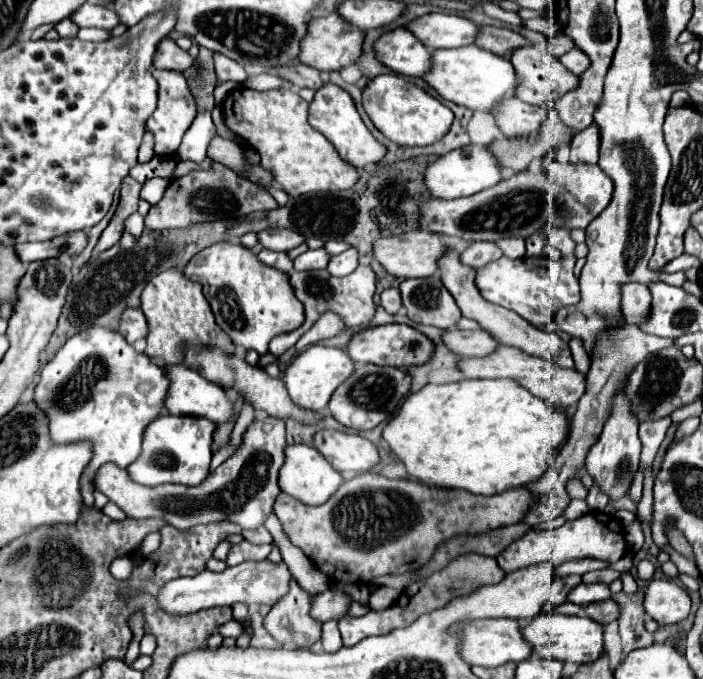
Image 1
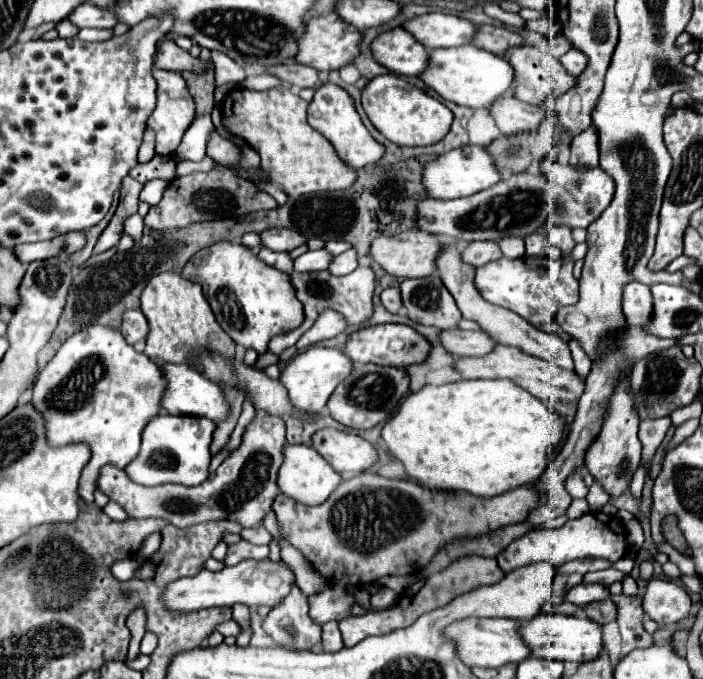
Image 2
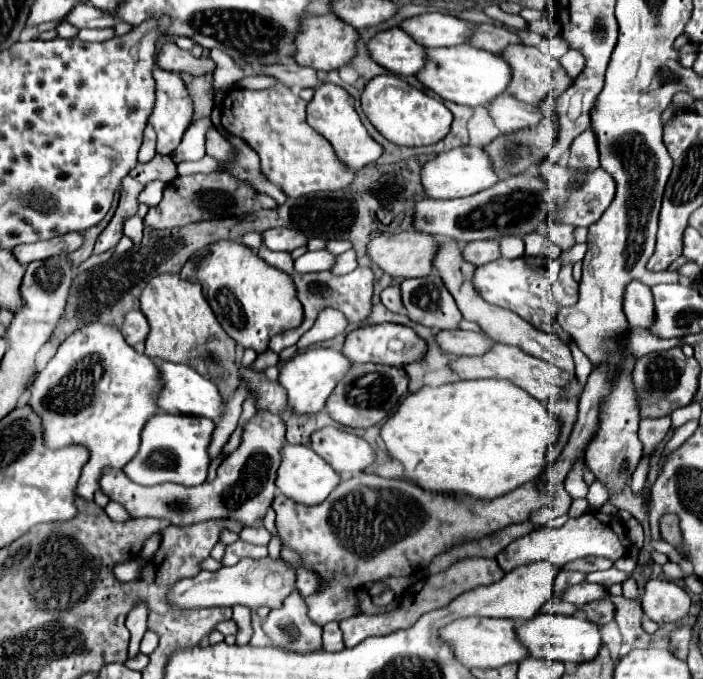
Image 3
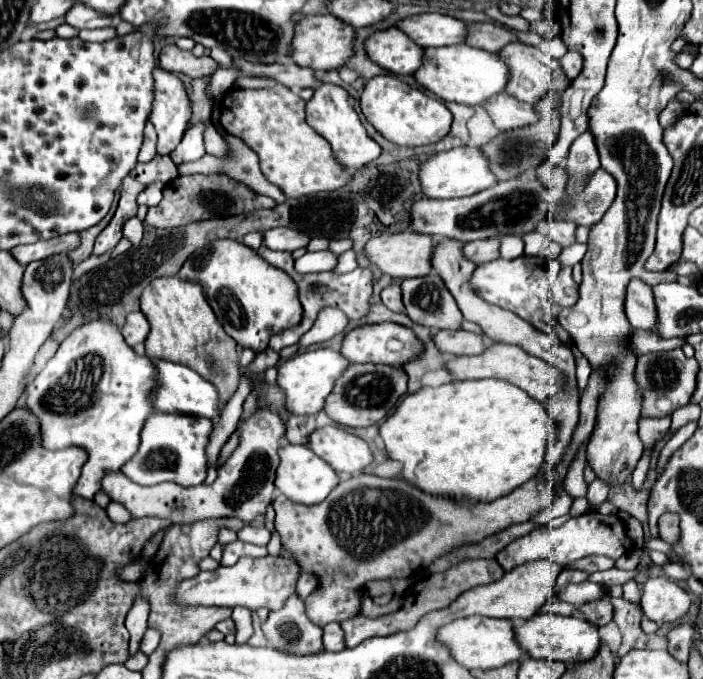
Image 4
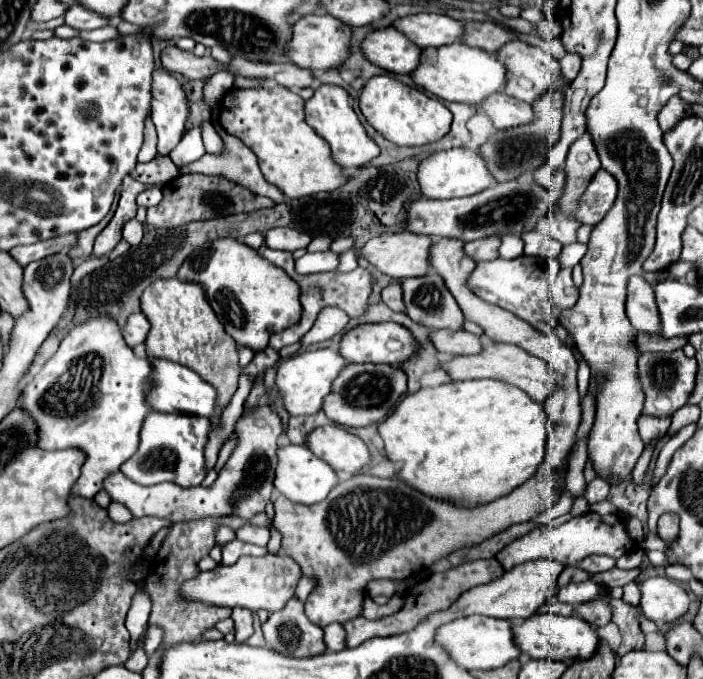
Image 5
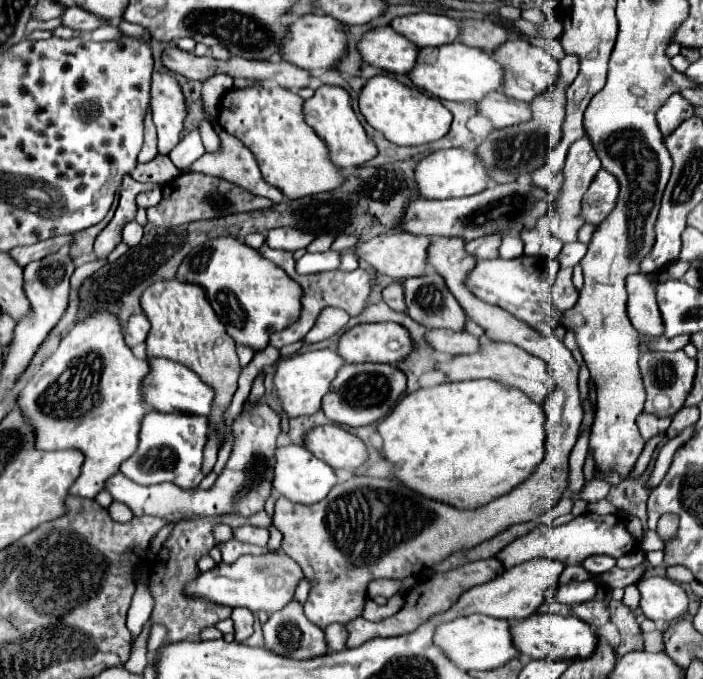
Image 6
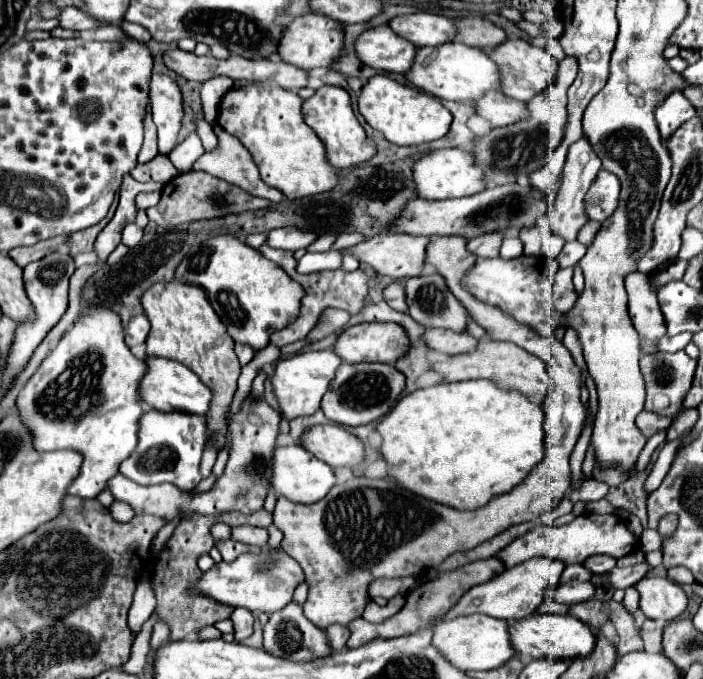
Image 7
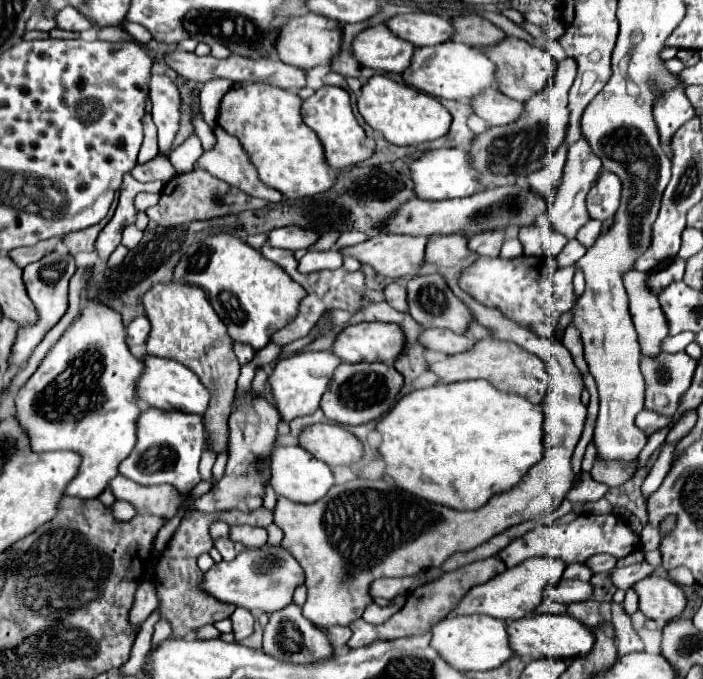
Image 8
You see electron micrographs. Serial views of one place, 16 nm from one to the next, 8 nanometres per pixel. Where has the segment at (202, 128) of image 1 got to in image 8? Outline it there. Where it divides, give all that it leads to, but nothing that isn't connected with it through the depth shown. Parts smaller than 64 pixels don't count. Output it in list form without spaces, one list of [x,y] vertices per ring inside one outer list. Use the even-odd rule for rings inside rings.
[[[190,134],[184,140],[184,144],[180,144],[178,148],[172,150],[172,154],[168,158],[170,158],[172,166],[176,168],[176,172],[182,174],[182,172],[190,172],[192,170],[194,162],[202,156],[202,152],[204,152],[204,148],[202,148],[198,136],[196,134]]]

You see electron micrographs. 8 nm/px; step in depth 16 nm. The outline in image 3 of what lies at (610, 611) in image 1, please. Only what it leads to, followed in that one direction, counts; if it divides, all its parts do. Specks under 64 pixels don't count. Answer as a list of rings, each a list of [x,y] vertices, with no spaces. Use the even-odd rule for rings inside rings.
[[[610,598],[586,604],[584,612],[586,612],[586,618],[592,620],[592,622],[596,622],[598,626],[604,626],[604,624],[612,622],[614,616],[616,616],[616,608],[614,608],[614,604],[612,604]]]

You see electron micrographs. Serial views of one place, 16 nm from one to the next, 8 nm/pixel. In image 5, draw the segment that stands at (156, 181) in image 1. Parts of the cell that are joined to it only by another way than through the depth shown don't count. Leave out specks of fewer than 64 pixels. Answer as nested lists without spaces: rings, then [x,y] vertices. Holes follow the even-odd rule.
[[[154,184],[148,190],[138,194],[138,206],[150,208],[150,206],[156,206],[160,200],[162,200],[162,186],[160,184]]]

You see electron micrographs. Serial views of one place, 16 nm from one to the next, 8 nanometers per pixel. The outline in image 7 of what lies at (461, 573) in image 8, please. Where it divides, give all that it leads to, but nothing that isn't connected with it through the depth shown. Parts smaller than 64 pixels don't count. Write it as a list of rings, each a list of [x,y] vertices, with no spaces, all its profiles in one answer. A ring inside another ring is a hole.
[[[488,558],[488,560],[476,560],[476,562],[470,562],[470,564],[464,564],[456,570],[450,570],[450,572],[444,572],[444,574],[438,574],[434,576],[432,580],[416,586],[414,590],[410,590],[406,594],[406,604],[400,612],[396,612],[394,616],[386,618],[384,622],[380,624],[372,624],[364,618],[356,618],[352,620],[352,624],[348,624],[348,630],[350,630],[350,638],[348,638],[348,648],[358,648],[374,638],[396,638],[396,636],[406,636],[406,634],[412,634],[416,632],[420,626],[428,624],[432,618],[436,616],[442,616],[444,612],[448,612],[452,608],[452,604],[456,604],[460,600],[460,596],[464,592],[468,592],[472,586],[478,586],[478,584],[484,584],[488,580],[492,580],[494,576],[502,574],[506,568],[504,564],[498,560],[498,558]]]

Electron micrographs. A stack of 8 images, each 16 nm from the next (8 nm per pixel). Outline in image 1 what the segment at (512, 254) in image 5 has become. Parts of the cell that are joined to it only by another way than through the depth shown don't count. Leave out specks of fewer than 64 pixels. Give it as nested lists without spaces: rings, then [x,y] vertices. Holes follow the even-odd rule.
[[[504,238],[504,240],[498,240],[496,244],[508,258],[522,258],[526,254],[524,240],[520,240],[520,238]]]

